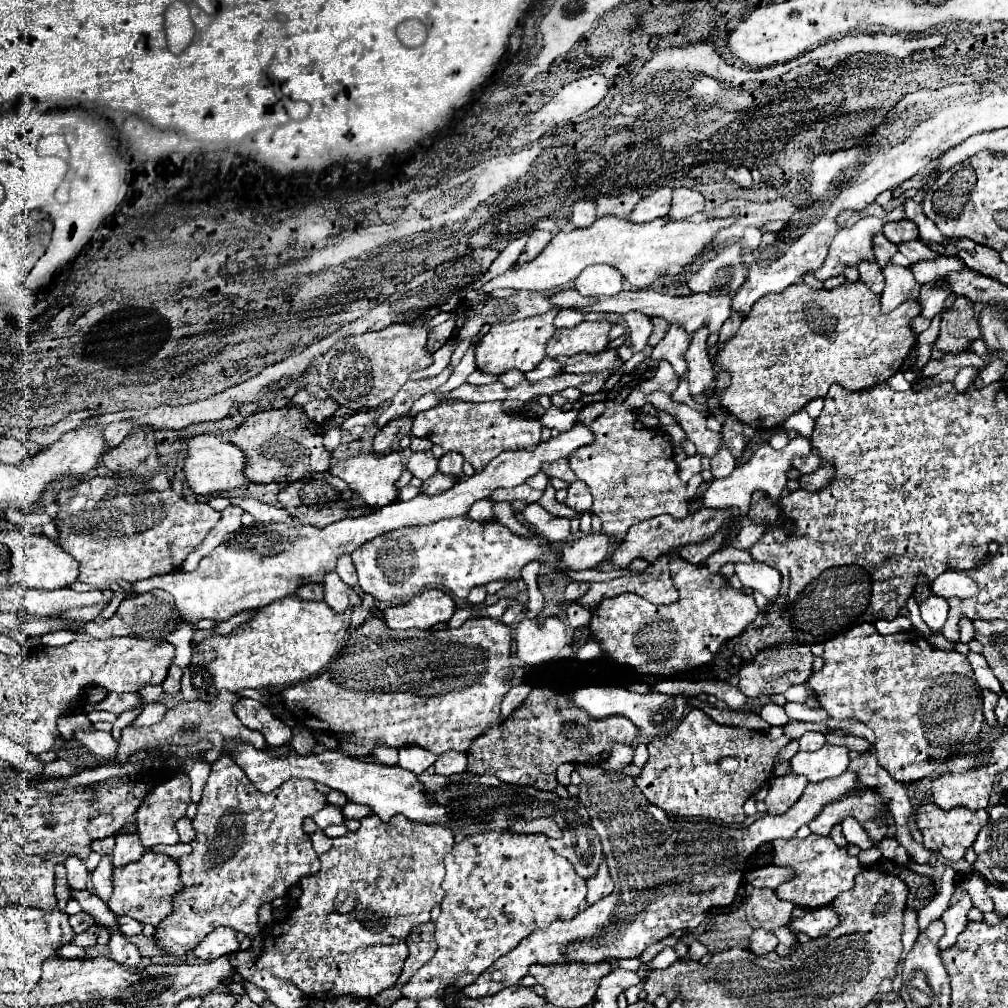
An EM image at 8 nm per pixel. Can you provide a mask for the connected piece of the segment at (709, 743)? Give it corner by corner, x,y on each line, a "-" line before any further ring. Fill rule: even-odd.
692,709
674,733
654,737
652,743
648,743
650,759
634,783
652,805
664,809
668,815
706,817
726,825
742,825
746,821
744,803
768,783
774,757
790,741
788,735
768,739
760,731
720,725
700,709
-
724,757
736,757
740,761
738,767
734,771
722,771
718,761

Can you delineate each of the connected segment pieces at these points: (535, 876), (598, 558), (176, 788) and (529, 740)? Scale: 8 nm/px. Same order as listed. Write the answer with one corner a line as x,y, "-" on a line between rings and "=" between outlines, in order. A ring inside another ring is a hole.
482,831
468,835
456,843
444,859
446,879
442,883
446,897
442,901
442,913
436,921
436,955
422,965
404,985
402,997
426,999
456,993
462,987
476,981
496,959
512,951
524,937
536,929
548,927
556,919
574,919
580,911
580,903
586,897
586,879
582,879
572,863
562,855
554,853
548,845
548,837
542,833
518,835
512,831
=
590,533
582,539
564,543
562,561
574,571
584,571
600,565
604,561
604,555
608,555
608,549
610,539
606,533
=
178,773
172,779
160,783
140,805
140,811
136,811
136,829
142,839
142,845
146,849
154,845
174,845
178,843
178,831
176,831
176,821
186,815
186,807
190,803
190,777
186,773
=
534,687
528,699
498,727
488,729
476,741
472,741
468,749
468,771
472,775
496,775
500,781
522,787
536,787
540,791
554,791
556,783
556,767
562,763
578,763
578,765
600,765
608,759
612,747
616,743
632,743
638,735
638,729
630,719
622,715
612,715
604,719
592,719
584,715
578,707
574,707
570,695
562,695
552,691
550,687

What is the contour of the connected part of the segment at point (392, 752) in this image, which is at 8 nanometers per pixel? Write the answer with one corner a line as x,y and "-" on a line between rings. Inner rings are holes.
378,745
372,753
372,759
384,765
396,765
398,763
398,749
386,747
386,745

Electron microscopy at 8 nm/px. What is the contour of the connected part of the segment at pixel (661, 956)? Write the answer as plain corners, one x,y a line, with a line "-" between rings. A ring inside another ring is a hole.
664,947
658,955
656,955
656,959
649,963
644,964
648,970
651,969
666,969
666,967
670,967
674,961
678,959
678,955
676,955
676,951
674,951
674,947

